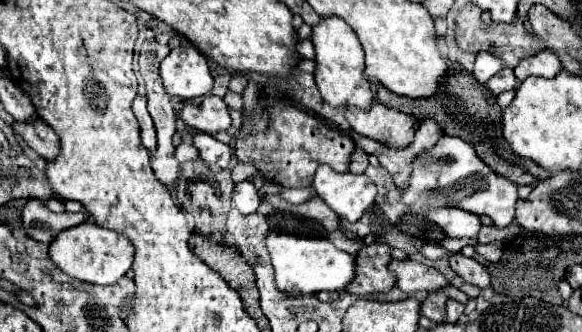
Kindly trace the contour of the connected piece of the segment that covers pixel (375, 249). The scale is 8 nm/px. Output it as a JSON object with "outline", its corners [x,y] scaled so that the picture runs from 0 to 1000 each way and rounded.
{"outline":[[[651,729],[627,741],[613,771],[613,837],[600,855],[600,880],[607,886],[634,886],[634,880],[665,880],[668,861],[668,813],[665,789],[672,783],[672,747]]]}

